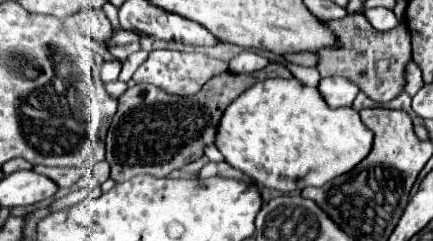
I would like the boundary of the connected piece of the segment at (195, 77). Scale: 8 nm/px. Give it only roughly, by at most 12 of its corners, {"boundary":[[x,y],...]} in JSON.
{"boundary":[[152,51],[134,73],[190,97],[228,69],[202,53]]}

